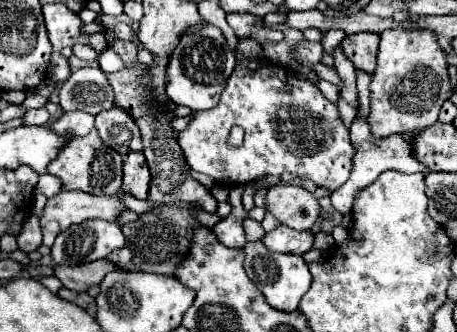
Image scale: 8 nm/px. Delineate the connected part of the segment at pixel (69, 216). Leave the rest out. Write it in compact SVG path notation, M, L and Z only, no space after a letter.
M60 191L56 197L48 199L42 217L44 245L52 245L56 235L66 231L74 223L88 219L104 219L118 223L120 213L128 211L118 195L90 195L82 191Z

